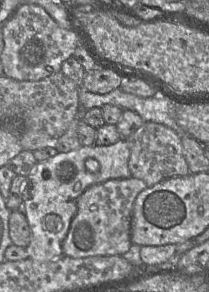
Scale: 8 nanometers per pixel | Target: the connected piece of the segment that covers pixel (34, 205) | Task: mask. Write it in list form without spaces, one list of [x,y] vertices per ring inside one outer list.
[[[125,139],[108,146],[81,146],[76,150],[61,153],[46,161],[37,162],[27,176],[30,197],[24,201],[22,212],[31,230],[31,240],[26,247],[29,258],[48,262],[63,256],[62,243],[77,213],[77,199],[90,186],[110,179],[130,178],[128,161],[130,149]]]

